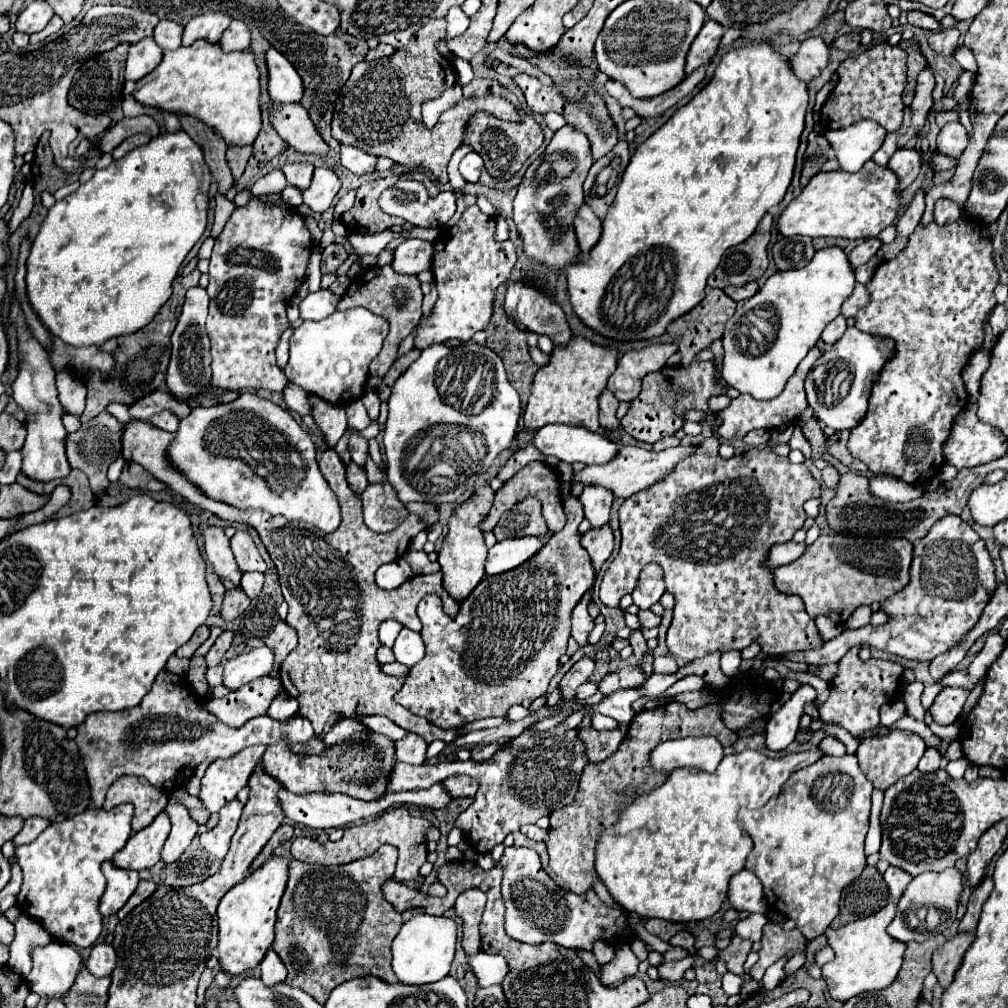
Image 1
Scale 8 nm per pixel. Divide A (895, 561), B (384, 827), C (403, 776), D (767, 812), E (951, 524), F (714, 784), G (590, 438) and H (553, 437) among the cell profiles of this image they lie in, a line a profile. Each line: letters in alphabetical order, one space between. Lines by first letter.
A
B
C
D
E
F
G H

